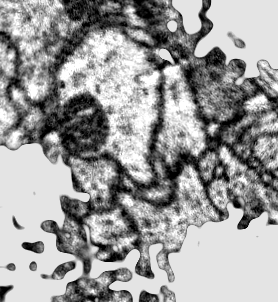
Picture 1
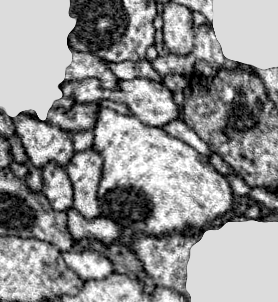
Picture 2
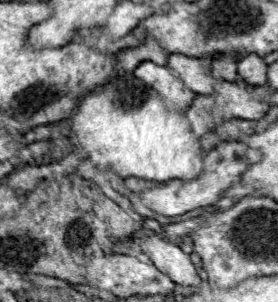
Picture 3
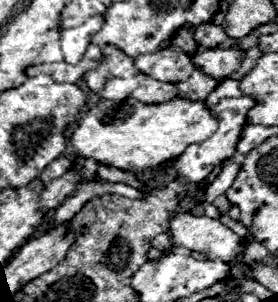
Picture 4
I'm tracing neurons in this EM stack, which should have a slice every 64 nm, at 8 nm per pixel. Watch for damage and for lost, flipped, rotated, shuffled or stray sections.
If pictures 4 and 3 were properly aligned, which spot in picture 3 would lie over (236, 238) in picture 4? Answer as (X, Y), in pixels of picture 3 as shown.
(191, 268)

